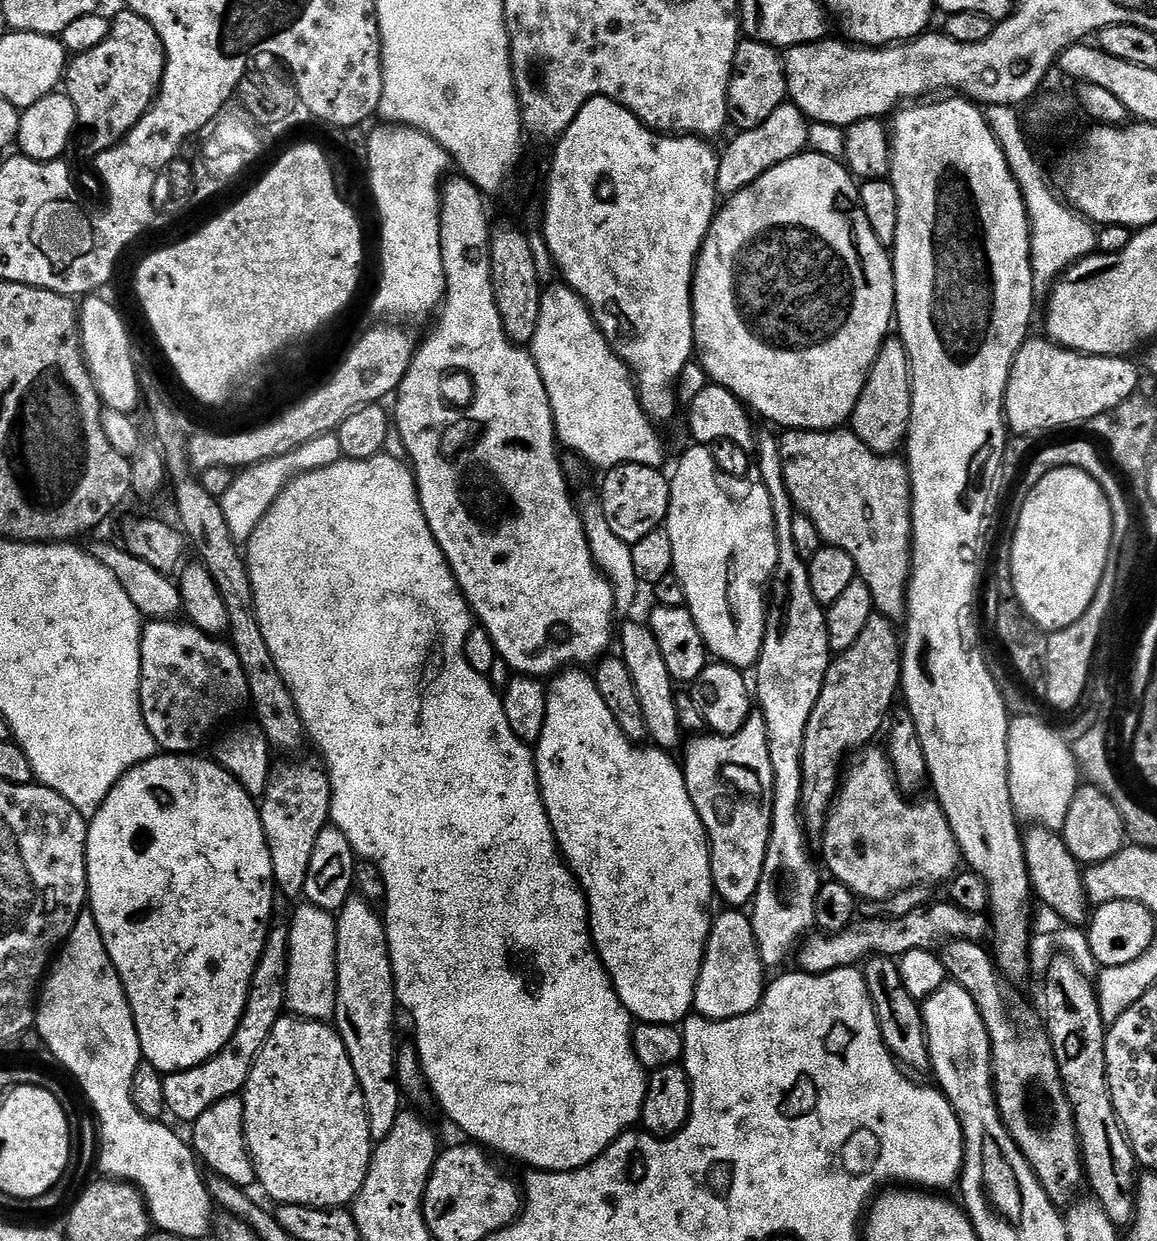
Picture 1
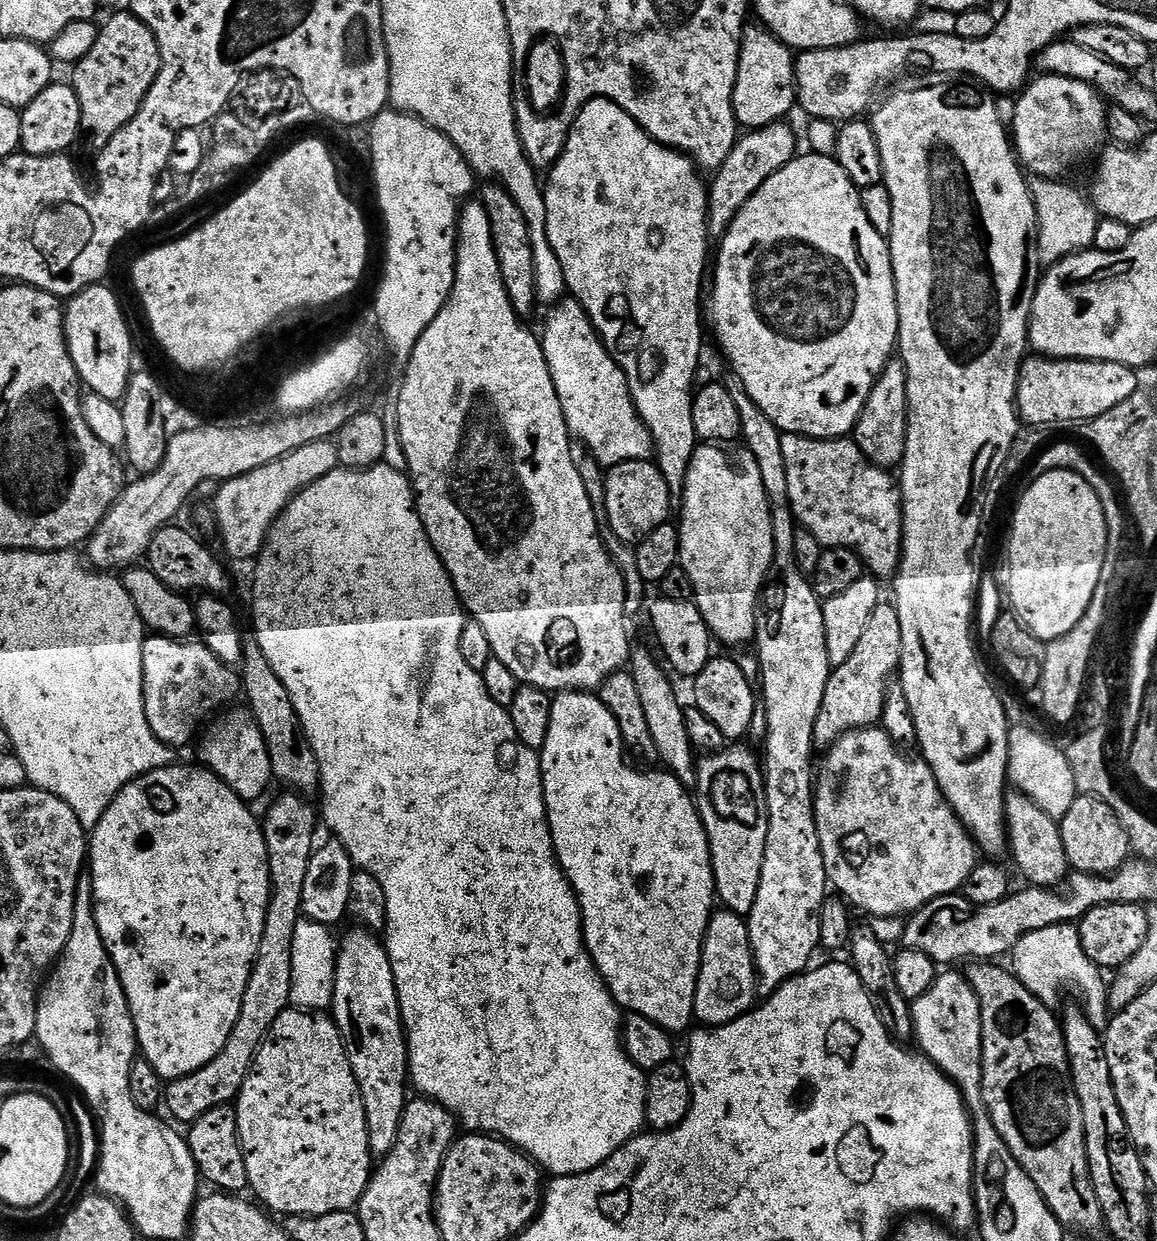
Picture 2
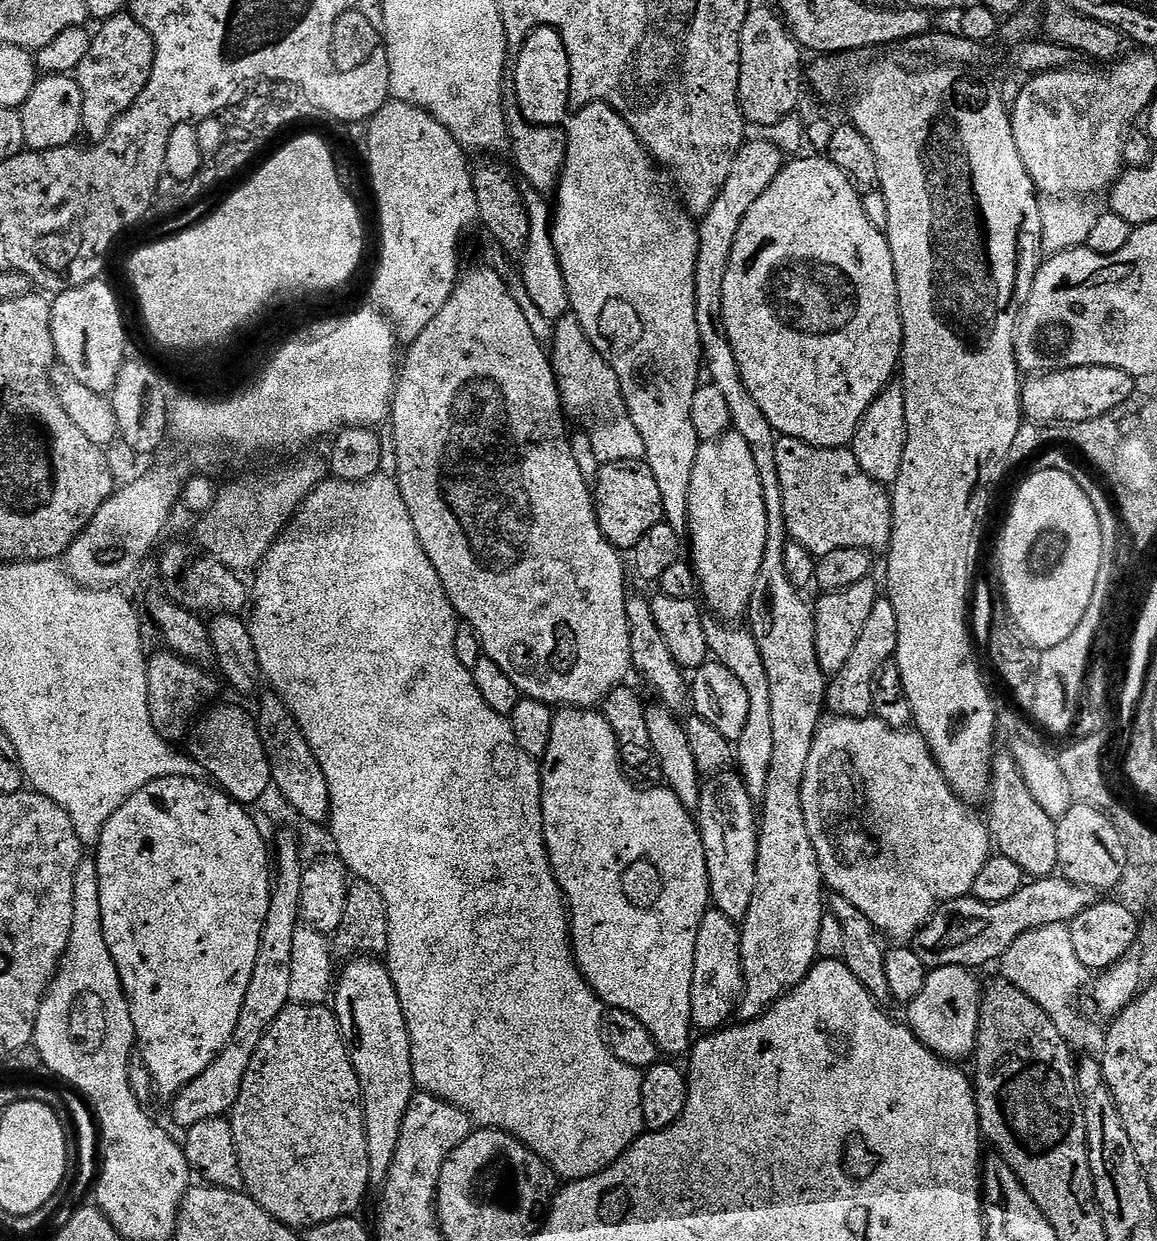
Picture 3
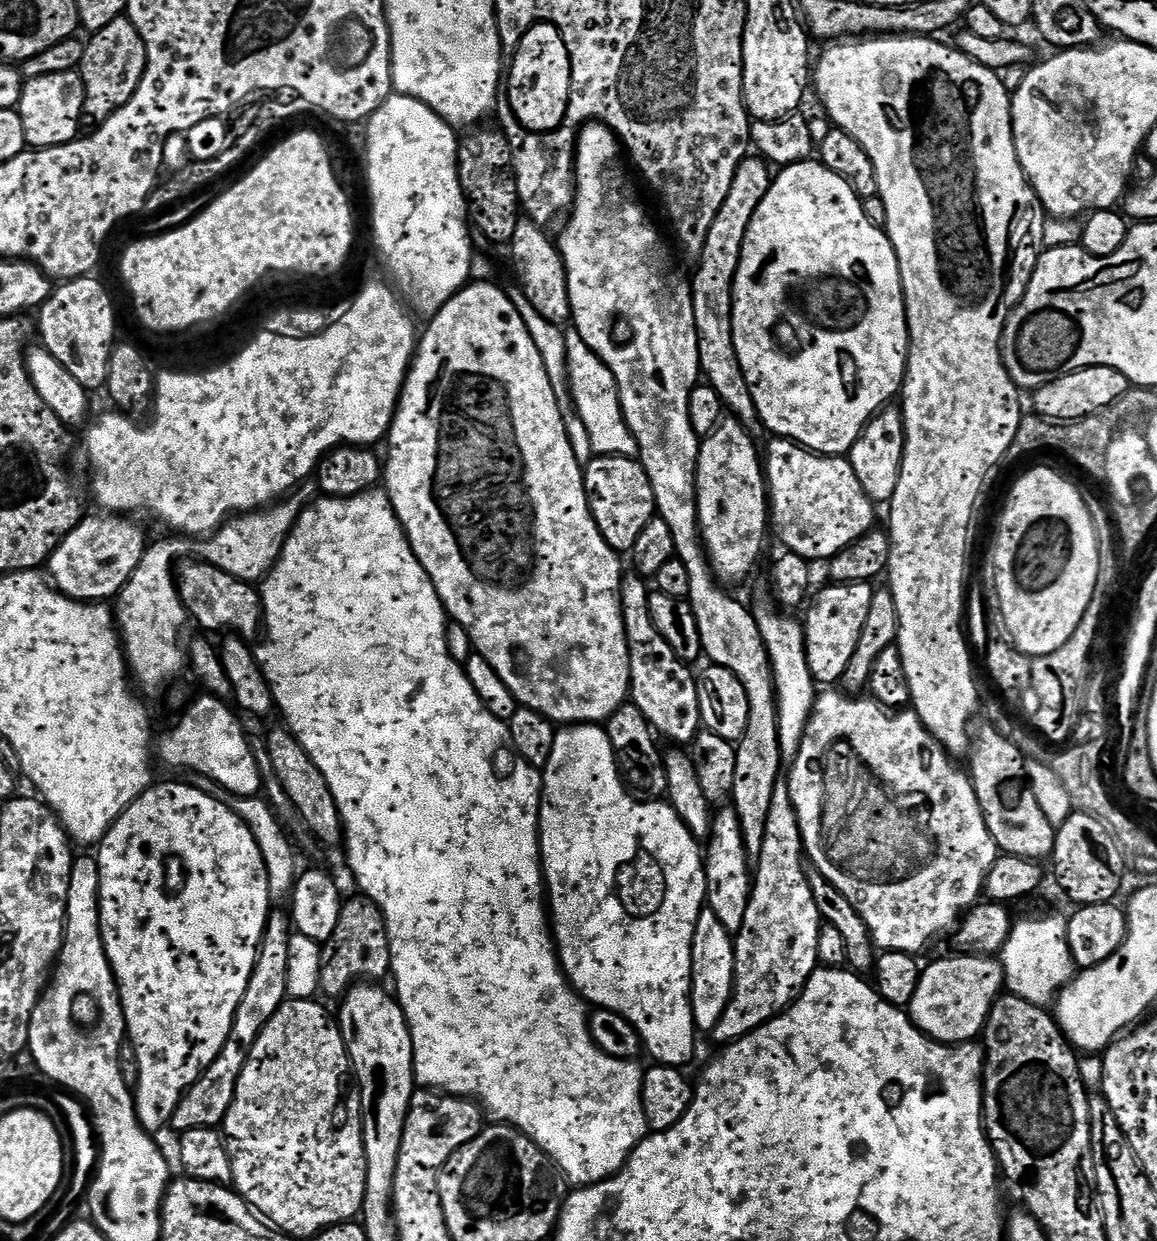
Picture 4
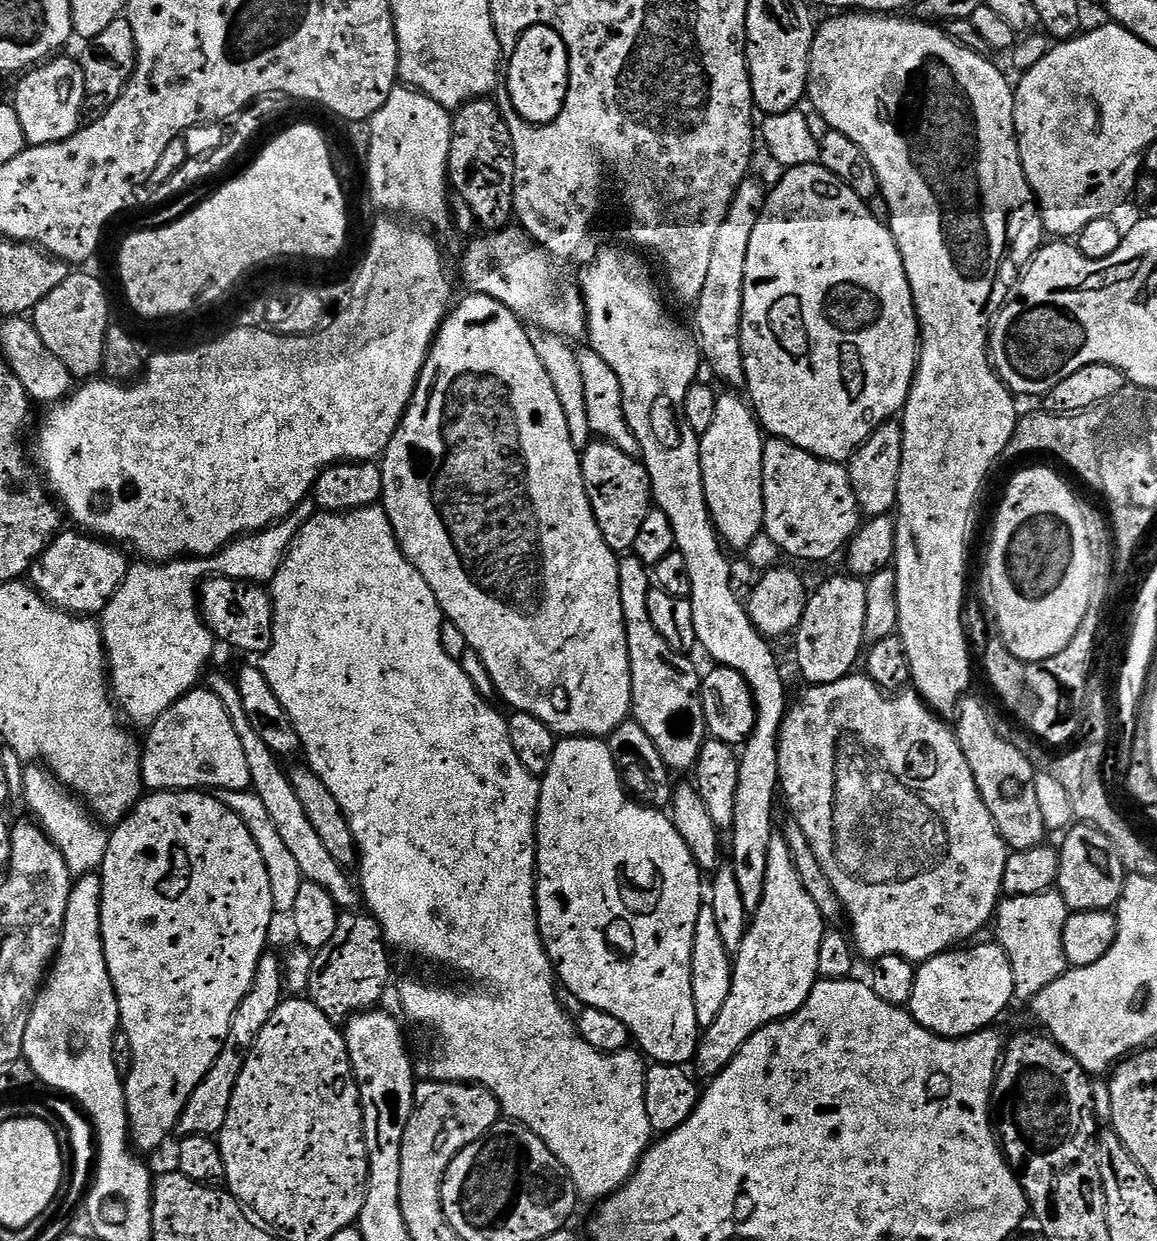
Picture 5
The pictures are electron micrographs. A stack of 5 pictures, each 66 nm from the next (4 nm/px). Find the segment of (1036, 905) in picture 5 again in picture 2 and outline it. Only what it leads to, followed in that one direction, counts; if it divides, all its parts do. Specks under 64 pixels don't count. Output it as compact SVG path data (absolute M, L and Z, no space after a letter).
M1075 923L1046 926L1046 930L1027 932L1010 953L1010 971L1015 974L1047 1008L1055 1009L1064 992L1073 992L1088 1014L1088 1021L1097 1026L1107 1025L1110 1019L1108 1007L1108 988L1105 973L1082 950L1080 929Z

